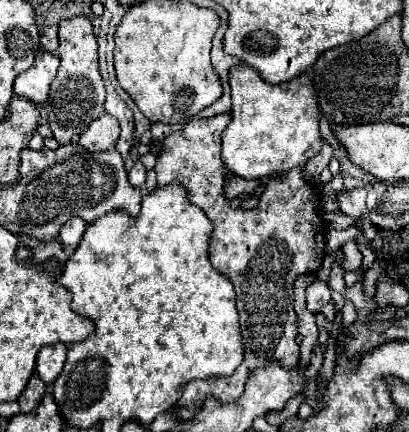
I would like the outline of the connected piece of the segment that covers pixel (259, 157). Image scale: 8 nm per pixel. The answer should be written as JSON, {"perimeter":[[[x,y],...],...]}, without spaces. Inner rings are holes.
{"perimeter":[[[238,64],[230,68],[230,88],[232,88],[232,120],[222,132],[222,162],[226,172],[240,176],[244,180],[260,180],[264,176],[282,174],[292,168],[304,166],[308,158],[316,156],[322,148],[320,128],[318,128],[318,100],[314,100],[314,86],[310,78],[300,74],[290,82],[268,84],[262,82],[254,68]]]}

